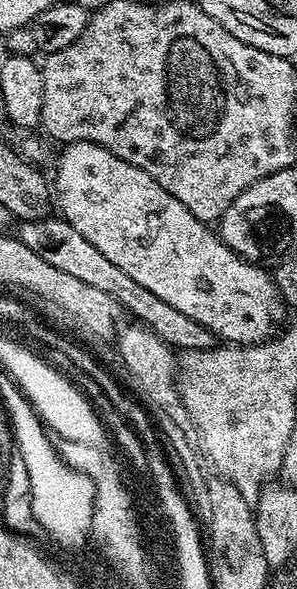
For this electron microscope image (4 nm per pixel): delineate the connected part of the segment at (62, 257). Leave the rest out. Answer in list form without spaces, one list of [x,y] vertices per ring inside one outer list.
[[[61,217],[27,219],[19,227],[22,228],[16,231],[16,237],[21,243],[28,245],[28,249],[32,249],[36,257],[48,261],[48,265],[69,273],[71,277],[84,281],[84,285],[92,285],[92,289],[101,289],[104,293],[108,293],[108,297],[115,299],[123,312],[131,311],[141,326],[155,331],[168,346],[179,352],[200,351],[215,346],[216,340],[210,332],[204,330],[196,321],[192,321],[192,317],[184,317],[180,309],[172,309],[168,301],[156,297],[156,293],[144,289],[144,285],[136,285],[136,281],[128,277],[124,269],[112,265],[112,261],[108,261],[108,257],[104,257],[104,253],[100,253],[100,249],[90,244],[81,233],[76,233],[76,229],[72,229],[72,225],[68,225],[66,219]]]

